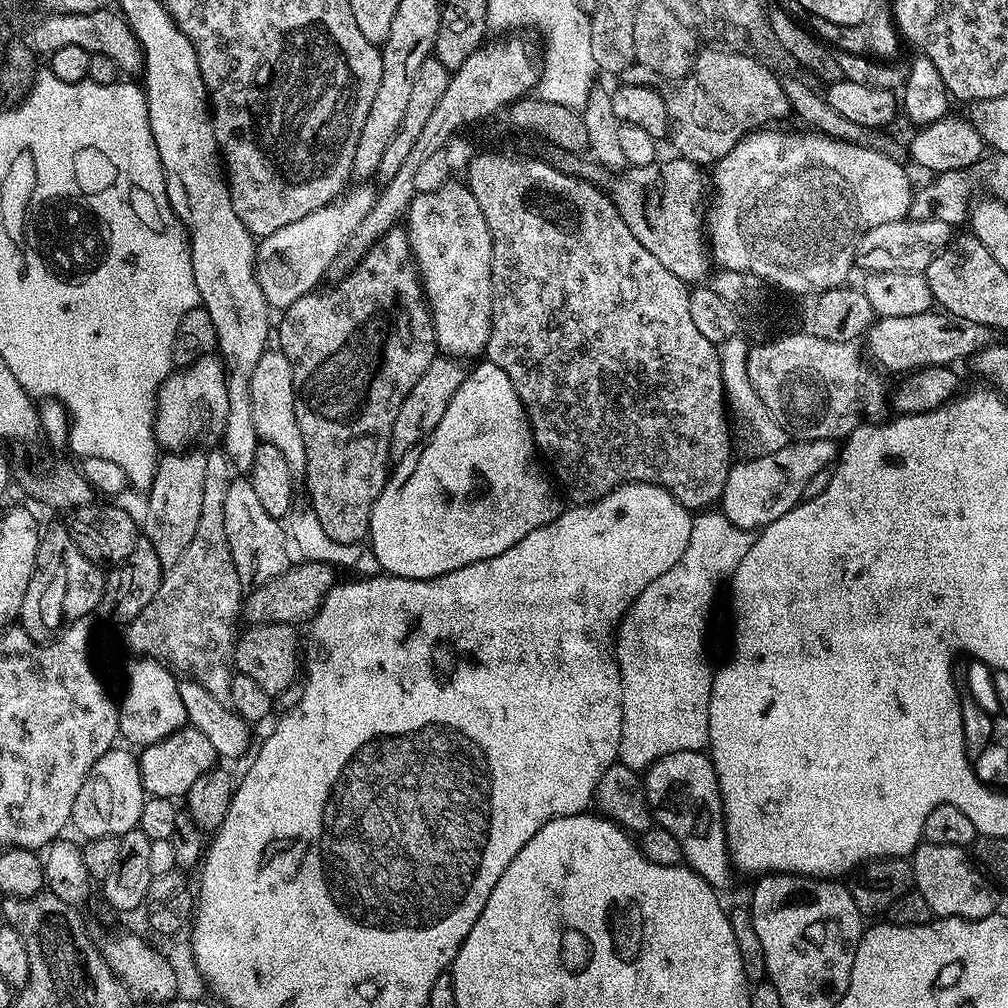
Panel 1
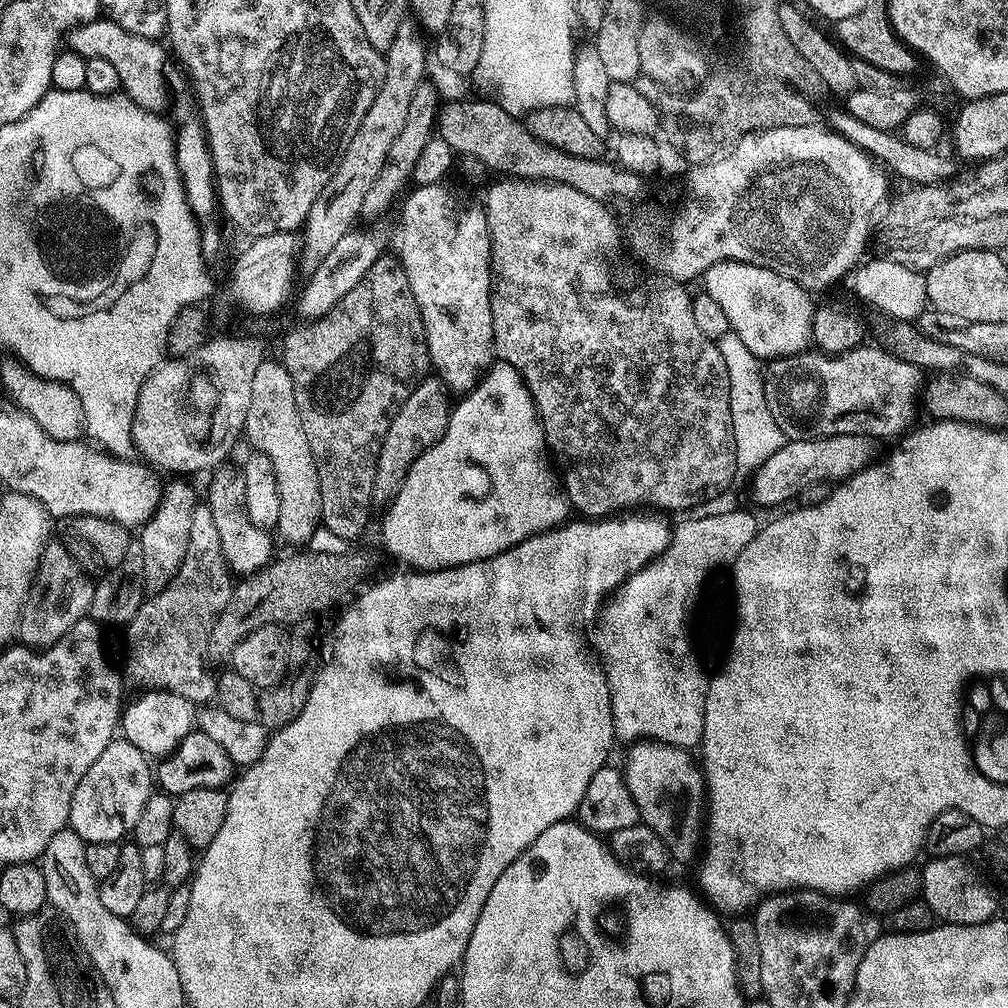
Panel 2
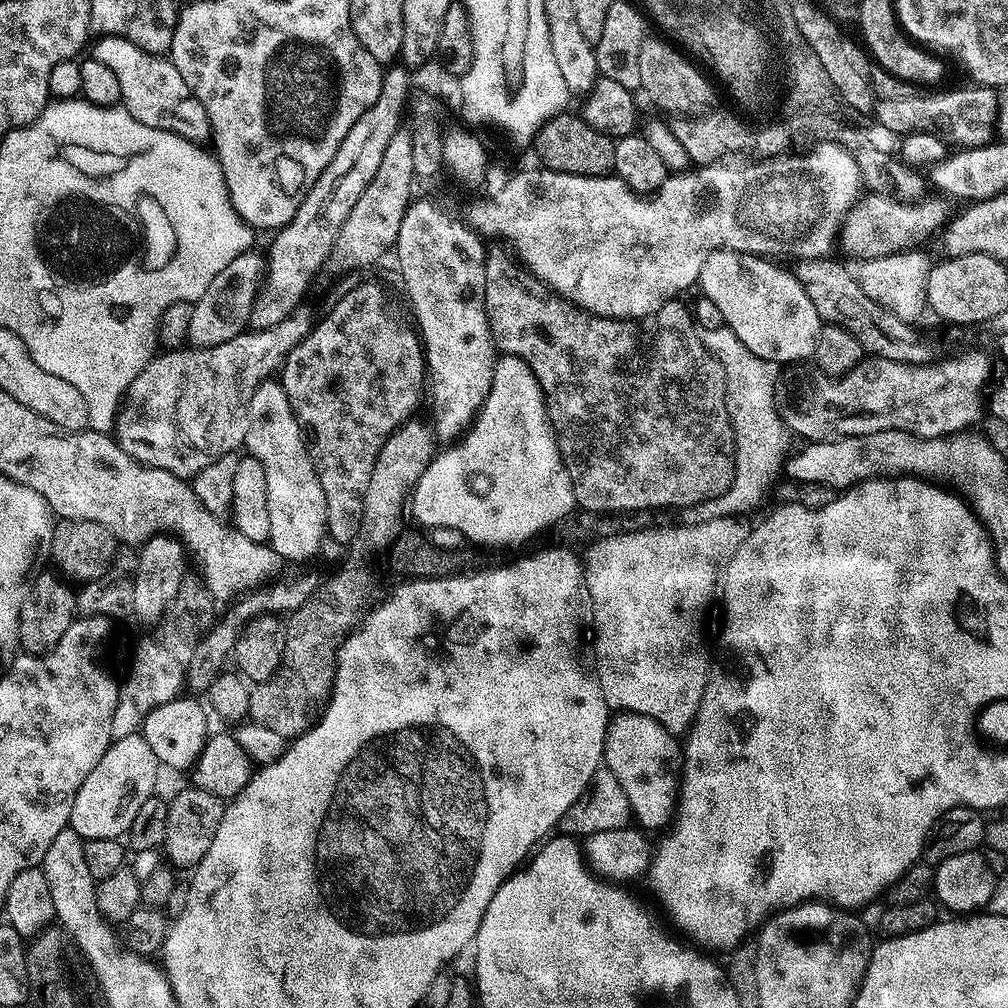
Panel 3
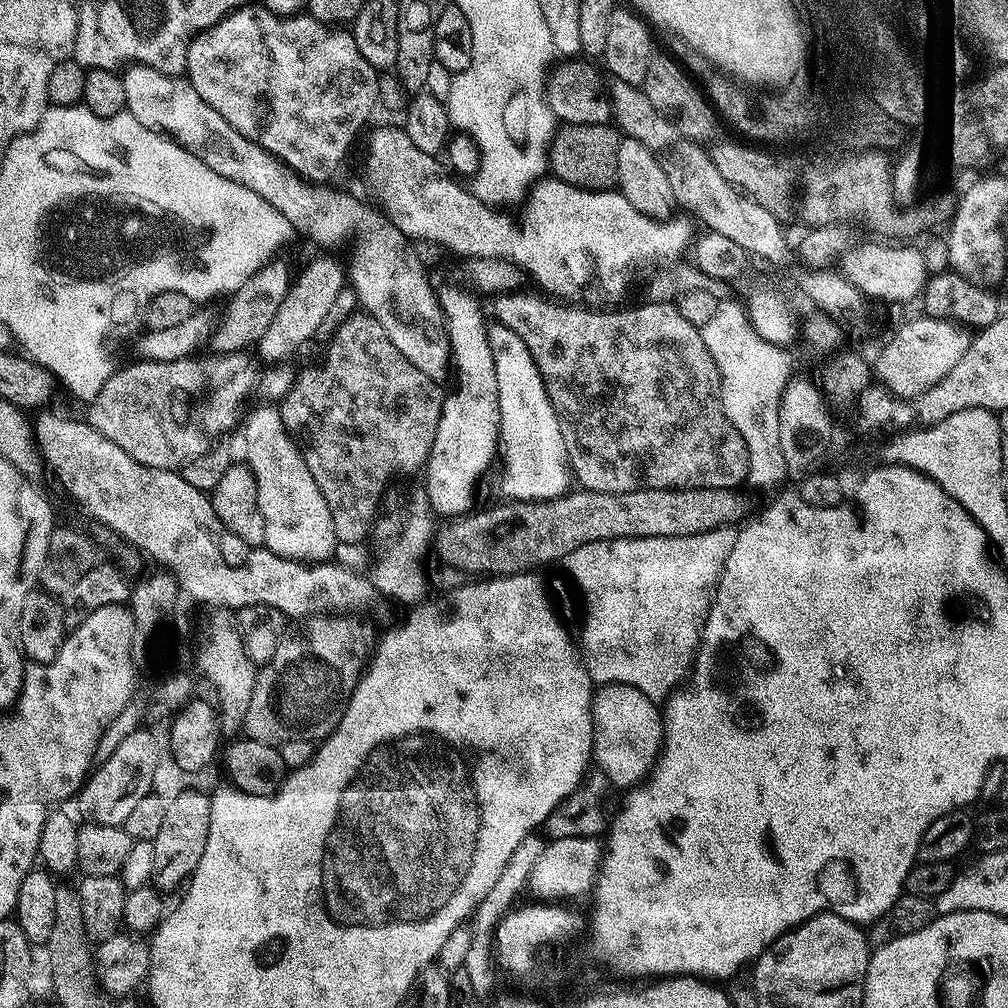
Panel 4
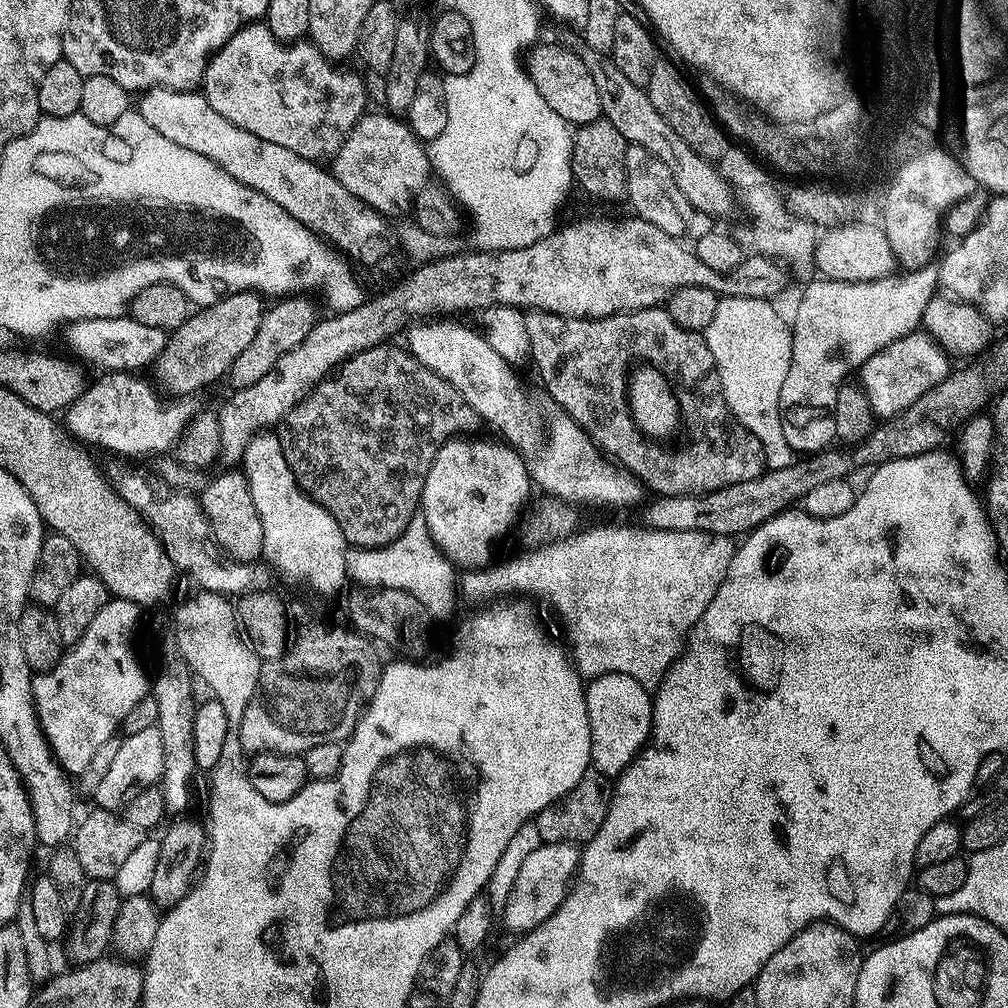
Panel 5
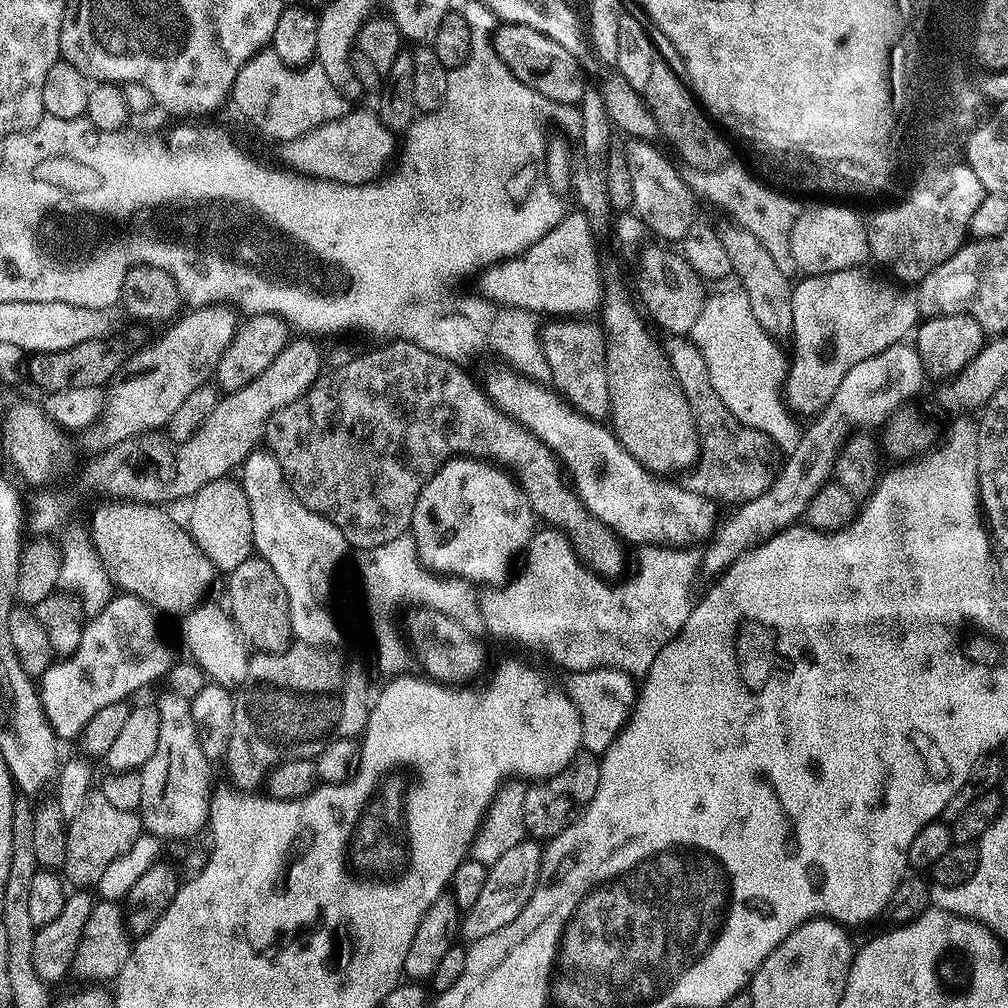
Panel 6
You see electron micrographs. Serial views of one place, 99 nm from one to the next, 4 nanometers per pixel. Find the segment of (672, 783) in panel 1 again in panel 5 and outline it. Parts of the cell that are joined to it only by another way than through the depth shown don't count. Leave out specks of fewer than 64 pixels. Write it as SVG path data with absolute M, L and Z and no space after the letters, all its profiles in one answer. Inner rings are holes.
M611 672L591 677L587 681L584 698L590 726L591 767L601 777L615 778L648 743L652 730L652 696L646 685L638 682L638 678Z

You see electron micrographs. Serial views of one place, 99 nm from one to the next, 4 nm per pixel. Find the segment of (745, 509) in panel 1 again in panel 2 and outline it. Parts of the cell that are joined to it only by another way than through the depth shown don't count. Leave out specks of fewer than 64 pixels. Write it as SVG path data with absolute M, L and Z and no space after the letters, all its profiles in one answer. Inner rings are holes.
M825 436L823 440L788 440L760 468L751 479L752 496L760 504L772 508L795 497L803 488L814 482L843 482L863 472L877 459L877 441L871 436Z

